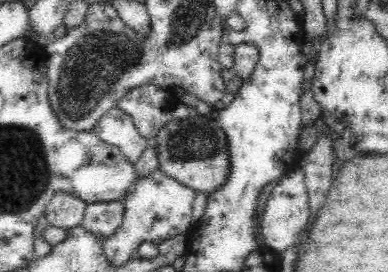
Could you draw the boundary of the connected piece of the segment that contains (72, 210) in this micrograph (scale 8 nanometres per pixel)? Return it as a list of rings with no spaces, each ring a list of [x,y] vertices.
[[[59,192],[47,204],[44,216],[47,227],[72,229],[82,225],[87,202],[77,196]]]

